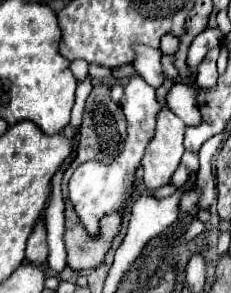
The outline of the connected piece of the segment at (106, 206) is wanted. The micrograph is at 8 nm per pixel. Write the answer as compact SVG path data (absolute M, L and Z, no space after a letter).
M132 76L128 84L124 86L124 98L122 98L122 110L128 122L128 138L124 142L124 150L112 164L98 164L95 160L80 164L68 184L68 198L80 216L80 222L88 228L90 234L98 232L98 220L104 214L116 212L124 204L124 190L132 188L134 172L141 163L145 149L155 133L157 114L161 109L156 98L156 89L148 86L140 76Z

